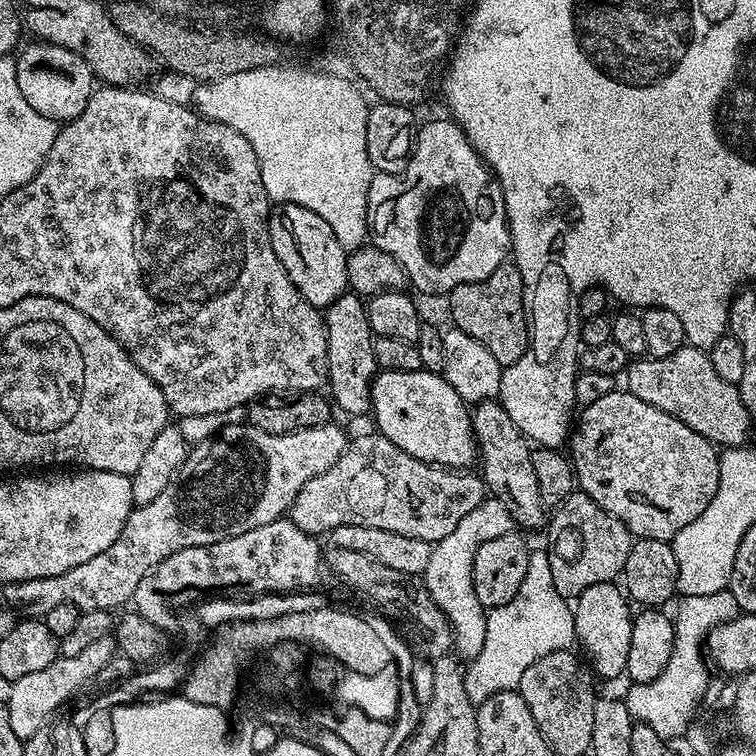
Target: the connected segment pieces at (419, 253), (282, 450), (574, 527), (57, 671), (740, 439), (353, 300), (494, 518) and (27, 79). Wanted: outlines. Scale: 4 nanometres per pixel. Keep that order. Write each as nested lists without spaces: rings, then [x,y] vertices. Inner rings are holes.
[[[451,118],[432,120],[429,124],[419,125],[416,145],[412,148],[412,157],[401,172],[376,172],[373,175],[368,191],[368,234],[371,243],[377,248],[386,250],[386,254],[390,254],[404,267],[404,272],[408,275],[408,284],[416,287],[420,292],[425,292],[428,296],[441,295],[440,297],[443,297],[466,282],[478,282],[482,278],[490,278],[490,274],[494,274],[494,270],[498,270],[498,266],[509,259],[512,247],[512,235],[508,229],[508,215],[504,205],[504,191],[500,189],[500,184],[493,176],[492,169],[474,150],[474,146],[468,141],[468,136],[461,130],[460,125]]]
[[[247,422],[228,424],[215,436],[197,443],[189,451],[170,486],[166,486],[166,490],[162,490],[154,502],[133,507],[126,518],[126,526],[122,526],[122,534],[114,538],[114,546],[102,550],[102,554],[94,554],[94,558],[82,562],[82,566],[74,566],[74,570],[41,580],[23,580],[3,585],[3,603],[12,610],[21,608],[24,614],[32,618],[43,617],[53,606],[63,604],[74,606],[81,612],[116,610],[119,604],[127,605],[134,590],[138,590],[138,582],[142,582],[150,570],[170,558],[170,554],[178,554],[178,550],[190,550],[190,546],[210,546],[214,542],[246,534],[246,530],[254,530],[254,526],[266,526],[266,522],[281,519],[291,509],[294,498],[298,498],[298,490],[302,490],[310,478],[326,474],[326,470],[330,470],[330,466],[334,466],[334,462],[338,462],[340,455],[348,449],[349,443],[350,436],[336,422],[281,436],[266,434],[266,430],[258,430]]]
[[[579,490],[563,500],[555,512],[556,517],[553,520],[551,517],[546,528],[552,543],[547,549],[551,577],[558,594],[572,602],[590,586],[615,581],[623,573],[626,554],[630,554],[634,537],[622,521],[614,518],[614,514],[602,510],[594,498]]]
[[[111,635],[106,638],[97,638],[92,645],[85,646],[74,658],[57,656],[50,666],[38,670],[35,674],[25,674],[22,678],[11,681],[6,697],[6,703],[10,710],[10,726],[14,734],[22,741],[29,740],[31,736],[39,736],[45,731],[49,723],[48,716],[55,717],[60,707],[83,686],[87,680],[92,680],[103,673],[104,667],[112,661],[117,651],[116,641]]]
[[[685,346],[666,354],[666,358],[636,358],[626,369],[627,391],[658,410],[666,410],[674,418],[686,422],[690,430],[698,430],[717,446],[734,448],[745,443],[754,424],[754,417],[746,410],[737,385],[718,378],[710,358],[703,348]]]
[[[349,290],[337,298],[323,313],[328,346],[328,378],[330,400],[348,416],[369,415],[372,406],[372,379],[378,371],[372,345],[374,333],[368,321],[365,301]]]
[[[486,498],[478,506],[474,506],[474,510],[470,510],[470,514],[466,514],[466,518],[462,518],[462,522],[458,522],[458,526],[454,526],[454,530],[446,534],[446,538],[432,544],[430,562],[422,573],[422,586],[428,591],[430,598],[434,598],[442,614],[446,614],[452,627],[455,651],[465,661],[475,659],[486,639],[486,610],[474,594],[472,581],[474,554],[478,554],[478,546],[482,546],[482,542],[490,542],[490,538],[498,538],[513,531],[513,528],[512,515],[510,510],[506,510],[504,503],[495,498]]]
[[[25,43],[19,49],[20,56],[15,57],[18,90],[22,90],[22,98],[26,98],[26,102],[46,118],[57,122],[76,120],[78,114],[86,110],[86,102],[90,102],[94,91],[92,67],[84,57],[74,54],[74,50],[66,50],[66,46],[31,43]]]

